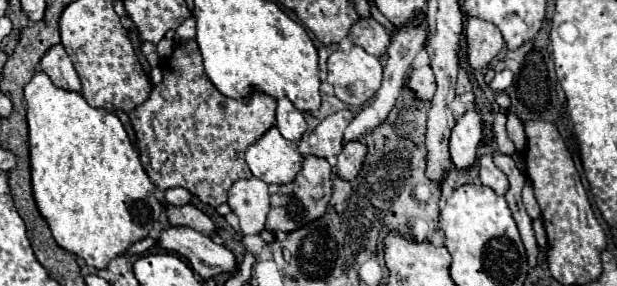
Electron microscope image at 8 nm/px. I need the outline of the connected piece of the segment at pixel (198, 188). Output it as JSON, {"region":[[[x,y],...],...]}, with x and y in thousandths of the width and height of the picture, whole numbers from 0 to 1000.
{"region":[[[318,143],[285,157],[263,227],[263,262],[263,290],[211,395],[233,591],[259,668],[298,654],[327,710],[353,724],[366,710],[379,633],[408,619],[395,535],[444,437],[447,346],[428,325],[395,346],[363,339],[331,255]]]}

